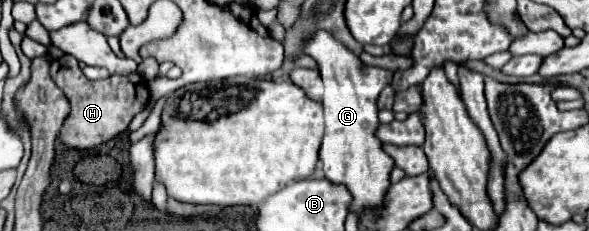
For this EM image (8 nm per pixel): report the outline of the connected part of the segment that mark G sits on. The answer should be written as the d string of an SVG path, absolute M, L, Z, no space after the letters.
M316 32L316 36L312 36L304 46L304 52L318 62L318 70L324 80L326 132L320 148L324 174L328 180L348 186L354 196L350 210L362 214L366 208L380 206L384 192L390 186L392 158L382 152L382 142L374 136L374 130L378 126L376 100L382 88L390 84L392 72L364 66L328 32Z

